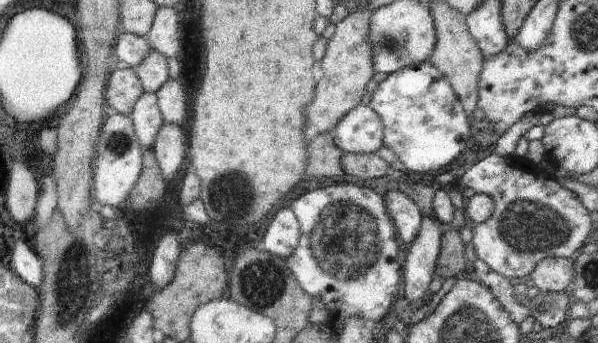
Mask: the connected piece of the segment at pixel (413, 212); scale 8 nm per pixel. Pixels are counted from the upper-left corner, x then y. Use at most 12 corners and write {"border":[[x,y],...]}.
{"border":[[405,193],[383,198],[397,235],[412,243],[421,226],[420,208]]}

